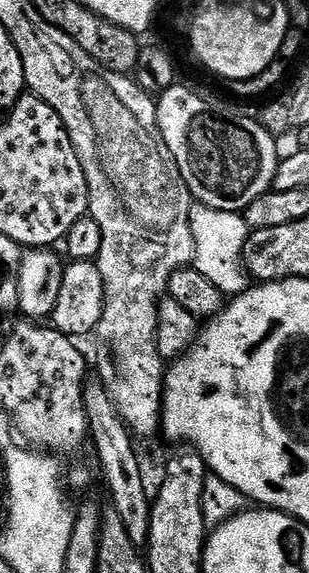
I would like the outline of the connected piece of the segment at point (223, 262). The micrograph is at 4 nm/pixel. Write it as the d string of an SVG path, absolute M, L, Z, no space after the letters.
M193 202L187 208L190 213L190 229L194 233L194 266L202 277L207 277L225 297L235 297L248 290L250 276L244 269L244 246L250 229L243 214L208 207Z

